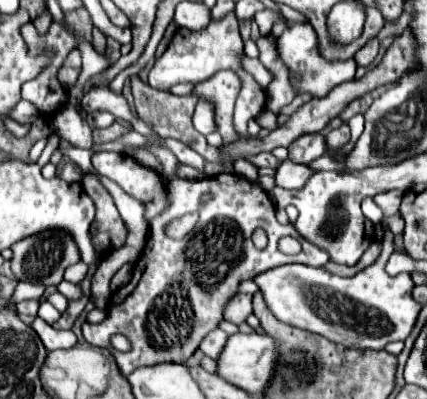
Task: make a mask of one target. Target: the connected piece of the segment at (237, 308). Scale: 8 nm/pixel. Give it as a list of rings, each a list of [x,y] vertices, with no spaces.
[[[238,293],[230,303],[228,303],[228,309],[224,309],[224,319],[230,321],[230,323],[244,323],[246,317],[252,313],[252,295],[244,295],[244,293]]]

